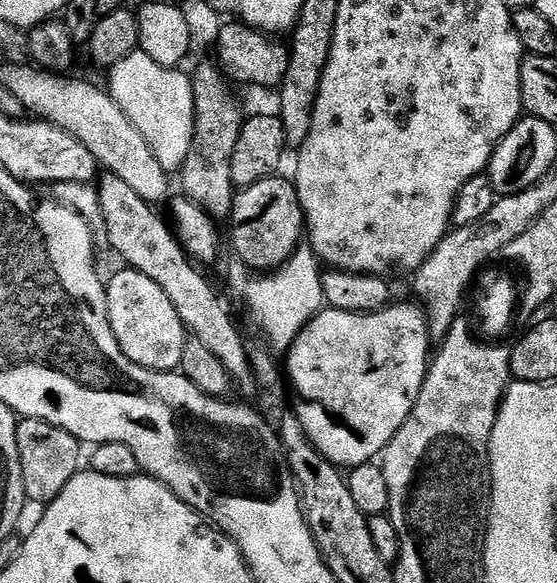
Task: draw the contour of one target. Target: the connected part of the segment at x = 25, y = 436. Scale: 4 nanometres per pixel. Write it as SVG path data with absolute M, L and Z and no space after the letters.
M22 419L16 429L16 449L20 449L20 469L24 473L24 489L29 502L48 505L72 481L72 477L78 474L82 459L83 444L72 433L60 429L43 419Z

